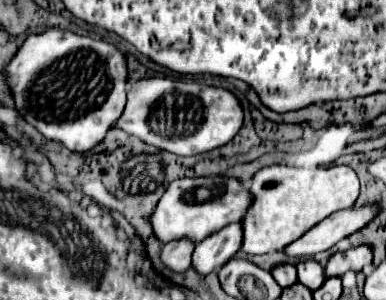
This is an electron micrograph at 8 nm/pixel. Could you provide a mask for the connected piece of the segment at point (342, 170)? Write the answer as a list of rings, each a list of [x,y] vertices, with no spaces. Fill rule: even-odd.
[[[270,165],[260,169],[248,181],[248,191],[252,193],[252,203],[242,217],[242,251],[248,255],[262,255],[284,249],[284,245],[304,235],[304,231],[328,215],[340,209],[350,209],[358,197],[360,183],[354,169],[348,165],[314,169]]]

